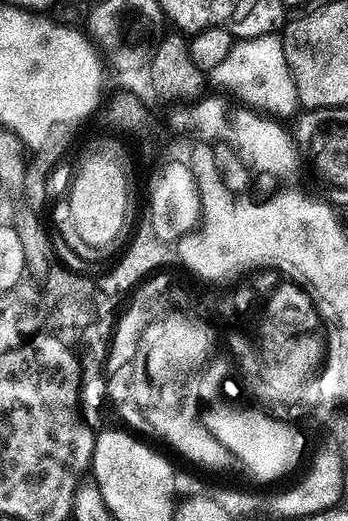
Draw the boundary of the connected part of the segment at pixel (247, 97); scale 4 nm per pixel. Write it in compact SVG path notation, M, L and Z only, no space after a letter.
M275 33L237 40L233 44L225 62L220 63L218 67L212 70L212 77L222 86L219 88L230 92L233 96L239 98L241 102L254 109L268 112L277 118L291 118L299 110L300 104L297 99L297 87L294 86L293 76L290 75L289 64L286 63L283 38L279 34Z

